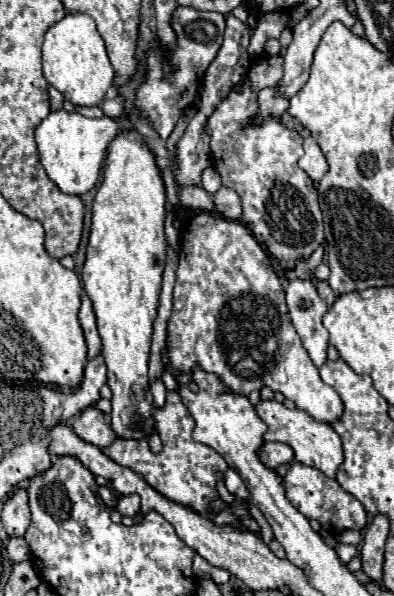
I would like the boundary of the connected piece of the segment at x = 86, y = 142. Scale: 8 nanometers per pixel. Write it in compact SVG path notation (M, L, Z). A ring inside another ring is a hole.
M64 109L52 111L36 127L40 163L60 191L68 195L82 195L96 185L108 143L114 139L114 135L120 129L126 129L126 127L130 127L130 115L122 115L120 119L110 119L110 117L88 119L80 113L68 113Z

